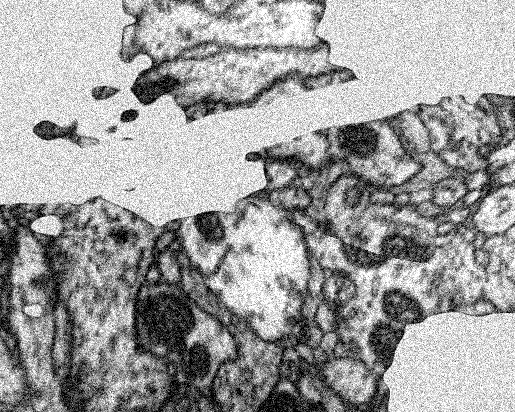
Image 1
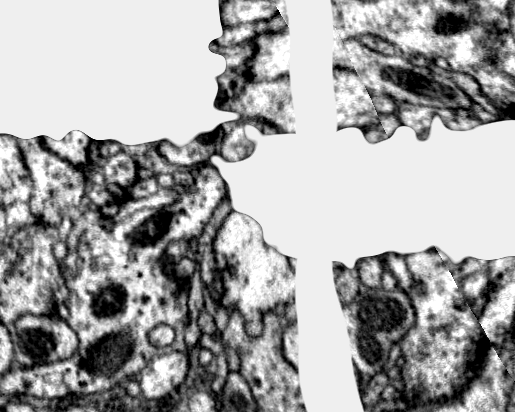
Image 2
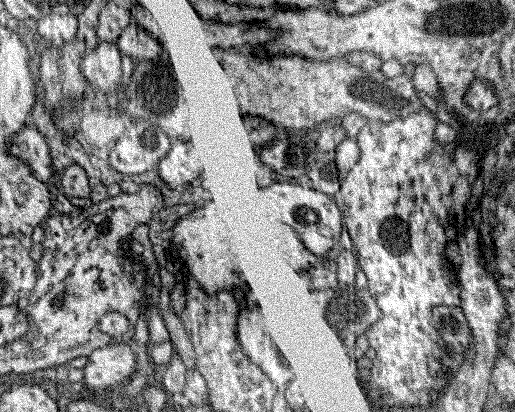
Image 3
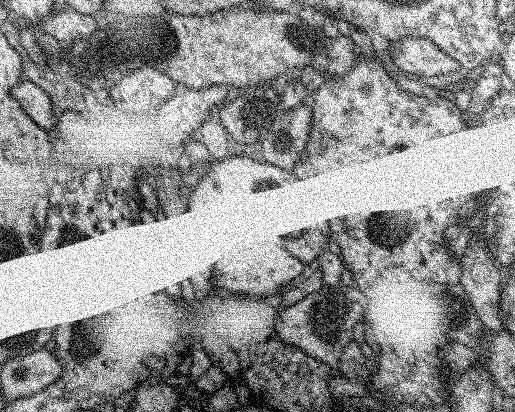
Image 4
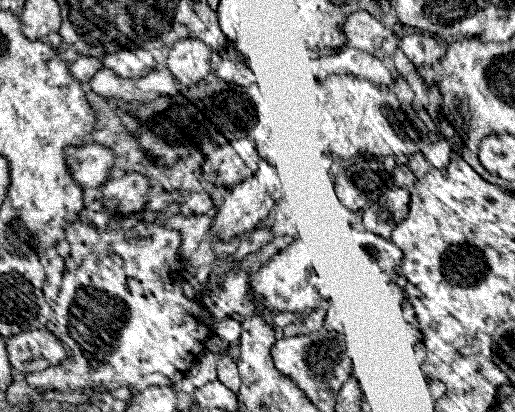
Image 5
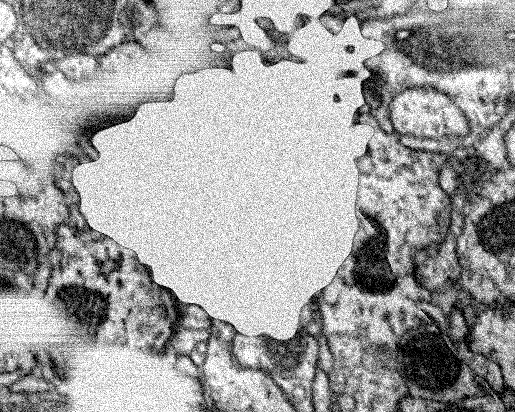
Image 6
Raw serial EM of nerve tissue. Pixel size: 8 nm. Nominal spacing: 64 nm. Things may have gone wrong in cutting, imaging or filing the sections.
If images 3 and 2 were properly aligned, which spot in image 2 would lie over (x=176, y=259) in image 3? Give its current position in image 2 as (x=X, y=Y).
(x=227, y=274)

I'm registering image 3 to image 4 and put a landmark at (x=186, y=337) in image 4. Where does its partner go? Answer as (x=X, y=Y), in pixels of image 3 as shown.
(x=149, y=296)

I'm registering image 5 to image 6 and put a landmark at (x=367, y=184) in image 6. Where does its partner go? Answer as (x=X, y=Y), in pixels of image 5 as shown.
(x=463, y=215)

